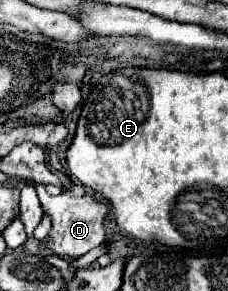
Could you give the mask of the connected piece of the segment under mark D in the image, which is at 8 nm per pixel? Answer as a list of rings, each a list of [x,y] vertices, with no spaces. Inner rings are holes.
[[[34,184],[34,188],[38,192],[44,212],[51,218],[52,229],[45,246],[48,246],[54,254],[78,258],[104,242],[106,232],[104,232],[102,222],[104,222],[104,216],[108,214],[106,204],[100,204],[94,196],[74,196],[72,192],[62,192],[58,196],[50,196],[42,184]]]

